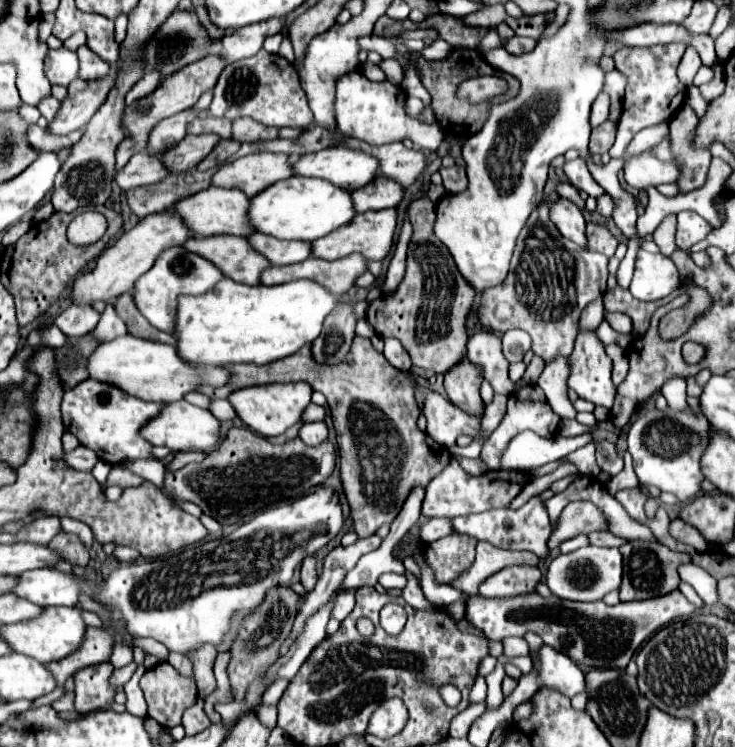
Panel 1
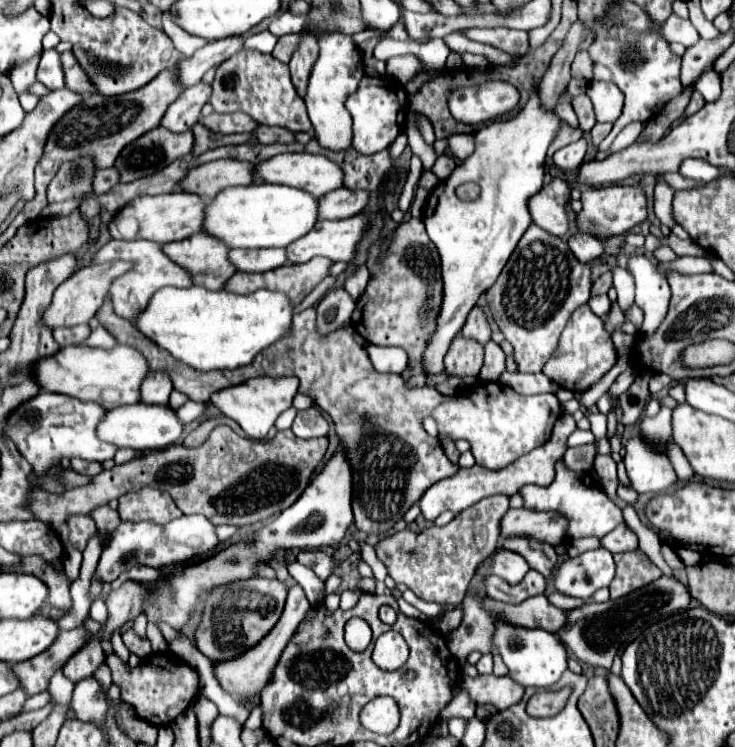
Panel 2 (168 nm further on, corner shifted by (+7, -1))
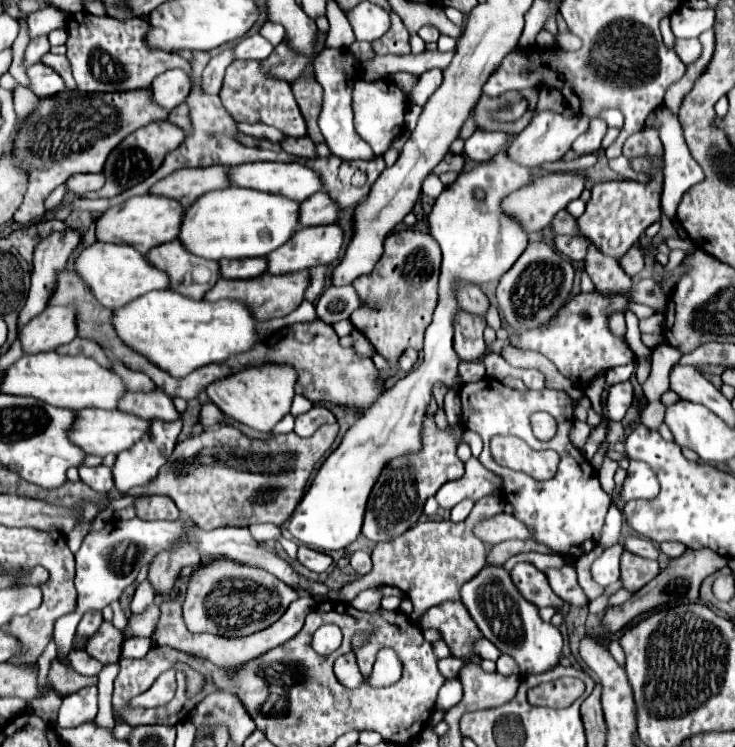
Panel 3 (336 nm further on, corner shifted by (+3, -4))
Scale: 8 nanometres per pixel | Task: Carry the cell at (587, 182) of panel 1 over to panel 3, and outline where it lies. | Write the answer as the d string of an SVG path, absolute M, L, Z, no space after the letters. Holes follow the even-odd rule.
M592 119L588 131L572 143L572 149L574 149L578 155L594 153L596 149L600 149L600 141L602 141L604 133L606 133L606 123L604 123L602 119Z

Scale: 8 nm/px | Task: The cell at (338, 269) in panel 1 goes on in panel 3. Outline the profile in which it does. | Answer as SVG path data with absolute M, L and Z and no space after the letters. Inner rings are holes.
M308 269L296 271L296 273L286 273L286 275L262 273L260 277L254 277L254 279L224 279L222 277L214 285L214 289L210 289L210 293L206 295L206 299L208 301L218 301L218 299L226 297L226 299L250 301L250 305L254 305L254 313L258 313L258 319L260 321L268 321L268 319L286 317L288 313L292 313L302 303L308 285L310 285L310 273L308 273Z

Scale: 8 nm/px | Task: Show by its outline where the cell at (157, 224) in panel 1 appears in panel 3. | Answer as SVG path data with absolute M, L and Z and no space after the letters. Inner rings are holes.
M48 305L20 331L20 341L26 353L54 351L58 345L70 343L78 335L74 305Z

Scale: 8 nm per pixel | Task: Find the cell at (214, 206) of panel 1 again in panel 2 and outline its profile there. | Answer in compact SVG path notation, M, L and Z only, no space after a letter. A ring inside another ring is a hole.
M174 192L174 194L136 198L134 202L130 202L130 206L126 206L126 210L120 210L112 218L108 230L112 238L122 238L122 240L142 238L142 240L166 244L198 234L202 230L202 222L204 222L204 202L196 194Z

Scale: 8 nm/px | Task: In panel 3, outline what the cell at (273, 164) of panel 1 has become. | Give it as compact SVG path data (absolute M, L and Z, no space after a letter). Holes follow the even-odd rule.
M224 165L214 167L198 167L198 169L178 169L178 173L166 177L166 181L158 181L152 193L174 197L182 201L182 205L190 207L198 197L214 189L226 189L230 185L230 173Z

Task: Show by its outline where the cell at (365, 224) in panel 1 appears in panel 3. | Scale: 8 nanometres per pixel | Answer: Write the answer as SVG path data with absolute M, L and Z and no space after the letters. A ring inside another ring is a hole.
M322 225L298 229L294 237L270 253L270 273L292 273L310 269L316 265L330 265L338 261L344 241L344 231L340 225Z

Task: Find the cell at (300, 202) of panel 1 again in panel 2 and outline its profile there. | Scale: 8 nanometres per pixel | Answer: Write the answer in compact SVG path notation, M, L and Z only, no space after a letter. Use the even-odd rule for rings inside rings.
M250 184L226 188L208 202L202 230L222 240L228 248L286 248L290 242L306 236L316 220L318 202L312 194L280 184Z

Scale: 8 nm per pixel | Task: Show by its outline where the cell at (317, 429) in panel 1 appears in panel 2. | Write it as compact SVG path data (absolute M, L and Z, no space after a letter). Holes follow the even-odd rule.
M306 408L302 412L296 414L294 424L292 424L292 432L298 438L318 438L318 436L326 436L328 434L328 422L322 416L322 412L318 408Z

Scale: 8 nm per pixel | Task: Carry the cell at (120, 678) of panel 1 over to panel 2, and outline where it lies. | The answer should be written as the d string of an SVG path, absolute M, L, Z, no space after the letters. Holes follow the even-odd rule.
M90 676L76 684L72 696L72 710L82 722L98 722L102 726L102 718L106 718L106 696L100 684Z

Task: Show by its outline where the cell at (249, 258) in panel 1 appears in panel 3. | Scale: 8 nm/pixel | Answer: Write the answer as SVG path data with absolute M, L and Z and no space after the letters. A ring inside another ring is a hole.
M170 241L166 245L158 245L148 251L148 257L150 261L154 261L154 265L170 273L172 291L182 293L190 299L204 299L204 295L220 279L218 261L190 253L182 245L182 241ZM196 271L200 273L200 279L196 277Z

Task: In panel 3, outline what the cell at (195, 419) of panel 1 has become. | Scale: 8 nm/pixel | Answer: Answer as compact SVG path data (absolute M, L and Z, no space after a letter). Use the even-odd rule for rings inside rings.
M80 409L78 411L78 429L74 429L74 441L78 441L78 445L82 445L82 449L86 449L86 453L106 457L108 453L118 455L120 451L130 449L148 431L150 431L150 419L142 419L142 417L136 417L136 415L120 411L120 409L114 409L114 411Z

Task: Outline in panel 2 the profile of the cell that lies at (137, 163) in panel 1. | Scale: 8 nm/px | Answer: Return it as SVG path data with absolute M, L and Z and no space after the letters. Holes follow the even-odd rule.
M114 168L94 172L94 194L106 194L118 184L118 172Z

